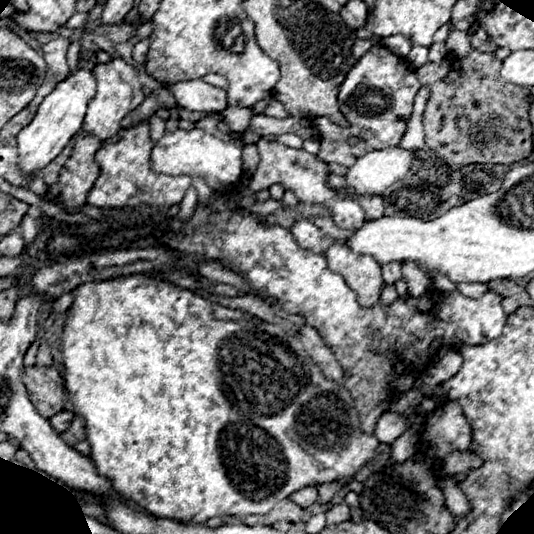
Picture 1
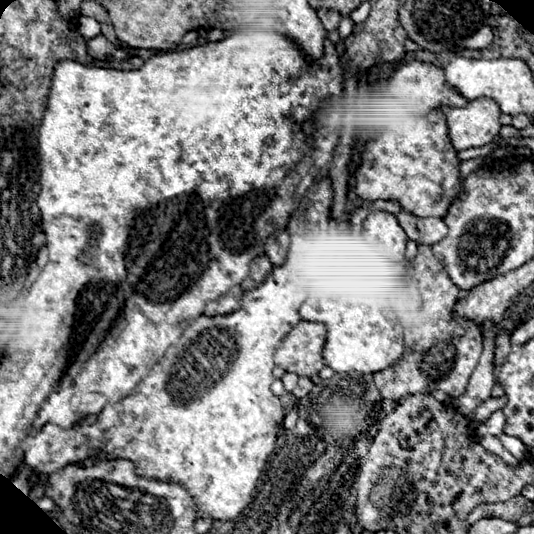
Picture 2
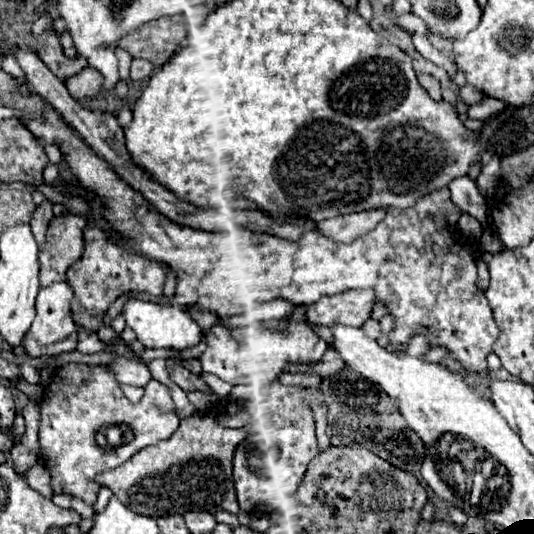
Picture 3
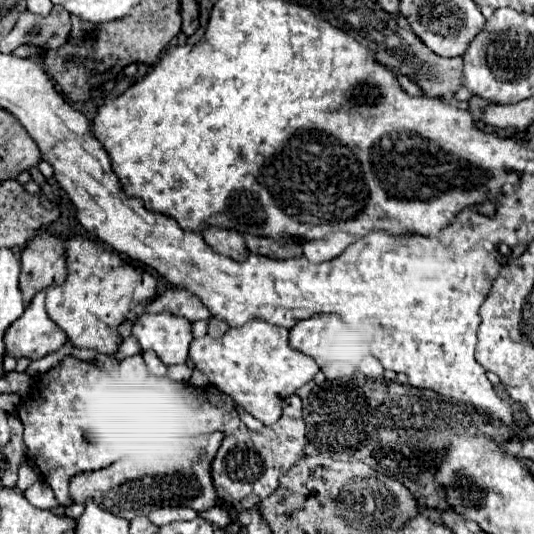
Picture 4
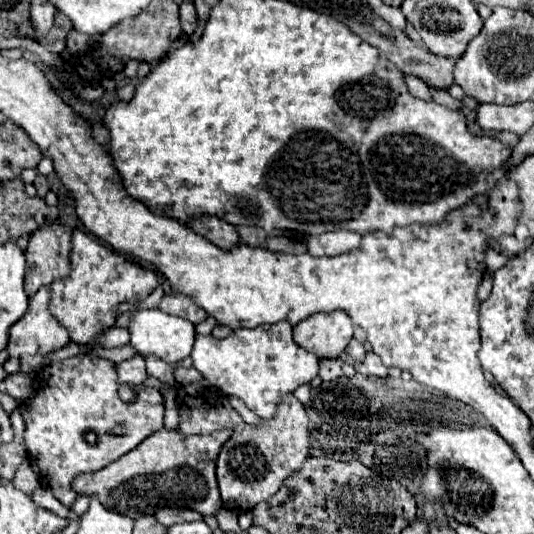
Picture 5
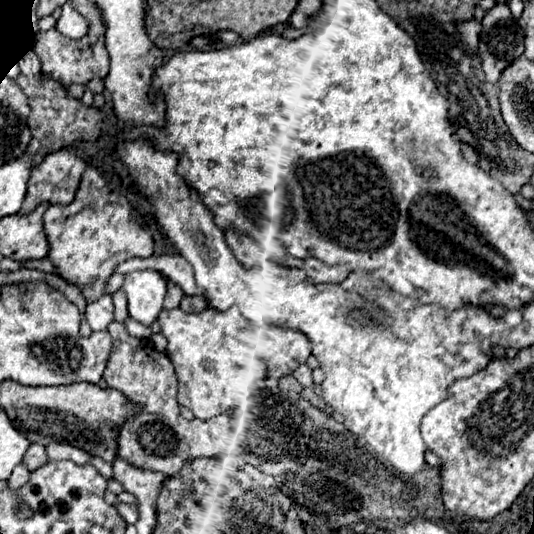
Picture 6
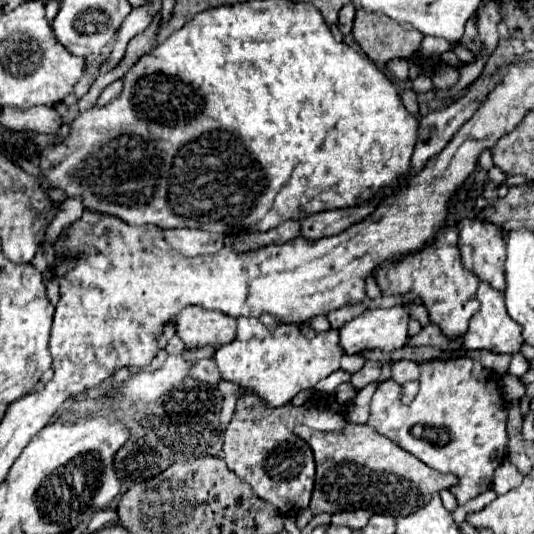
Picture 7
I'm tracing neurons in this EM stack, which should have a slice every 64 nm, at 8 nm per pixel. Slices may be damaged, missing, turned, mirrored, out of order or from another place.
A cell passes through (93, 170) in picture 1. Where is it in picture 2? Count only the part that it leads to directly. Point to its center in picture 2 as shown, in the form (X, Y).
(420, 88)

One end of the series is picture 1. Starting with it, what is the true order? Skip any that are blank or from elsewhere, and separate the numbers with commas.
1, 3, 7, 5, 4, 6, 2

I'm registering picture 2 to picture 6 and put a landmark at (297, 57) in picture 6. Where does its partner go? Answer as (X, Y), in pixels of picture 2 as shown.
(142, 87)

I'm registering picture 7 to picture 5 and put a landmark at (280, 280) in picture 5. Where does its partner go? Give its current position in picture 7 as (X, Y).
(253, 280)

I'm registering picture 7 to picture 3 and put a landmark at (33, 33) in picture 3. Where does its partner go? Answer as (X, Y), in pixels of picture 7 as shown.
(502, 29)

